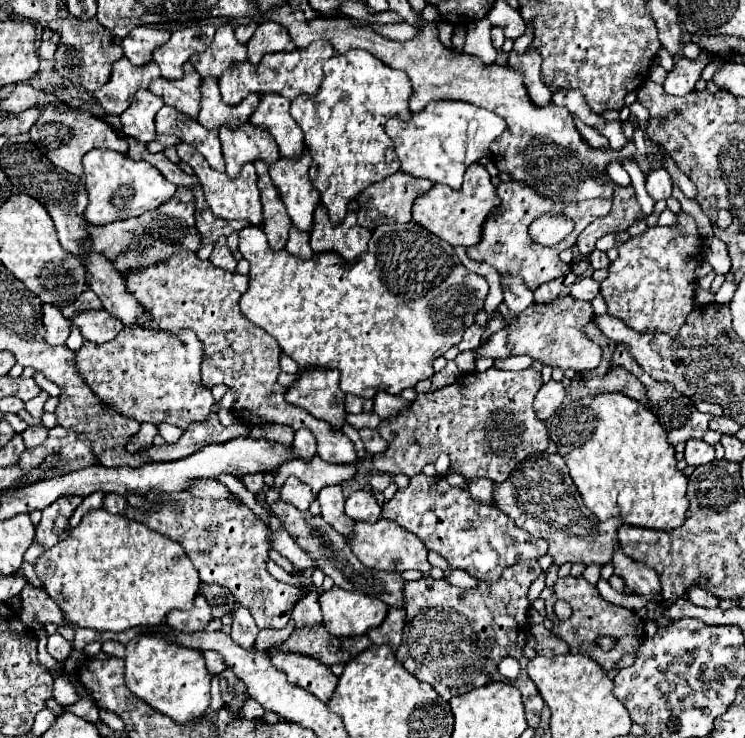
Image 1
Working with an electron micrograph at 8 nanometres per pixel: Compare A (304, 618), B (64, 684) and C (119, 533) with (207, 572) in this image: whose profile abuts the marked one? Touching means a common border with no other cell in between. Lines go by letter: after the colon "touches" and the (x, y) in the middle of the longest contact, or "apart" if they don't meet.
A: touches (296, 602)
B: apart
C: touches (171, 540)

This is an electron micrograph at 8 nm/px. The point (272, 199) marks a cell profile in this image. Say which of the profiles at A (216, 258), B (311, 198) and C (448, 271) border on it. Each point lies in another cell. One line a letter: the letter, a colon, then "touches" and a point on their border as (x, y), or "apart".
A: apart
B: touches (278, 195)
C: touches (267, 240)

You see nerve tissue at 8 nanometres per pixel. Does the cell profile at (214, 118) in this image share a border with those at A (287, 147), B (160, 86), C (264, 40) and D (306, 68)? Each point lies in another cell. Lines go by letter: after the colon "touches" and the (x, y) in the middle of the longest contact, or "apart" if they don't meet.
A: touches (255, 107)
B: touches (199, 97)
C: apart
D: touches (228, 102)

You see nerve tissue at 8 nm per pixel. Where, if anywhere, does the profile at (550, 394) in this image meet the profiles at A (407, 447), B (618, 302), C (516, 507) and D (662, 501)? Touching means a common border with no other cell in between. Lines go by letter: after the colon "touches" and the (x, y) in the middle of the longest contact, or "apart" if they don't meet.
A: touches (533, 407)
B: apart
C: apart
D: touches (555, 411)

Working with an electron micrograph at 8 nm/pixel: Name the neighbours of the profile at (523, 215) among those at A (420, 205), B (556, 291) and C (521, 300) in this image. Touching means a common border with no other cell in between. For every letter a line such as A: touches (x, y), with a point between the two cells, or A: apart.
A: touches (485, 218)
B: touches (552, 280)
C: touches (521, 280)

